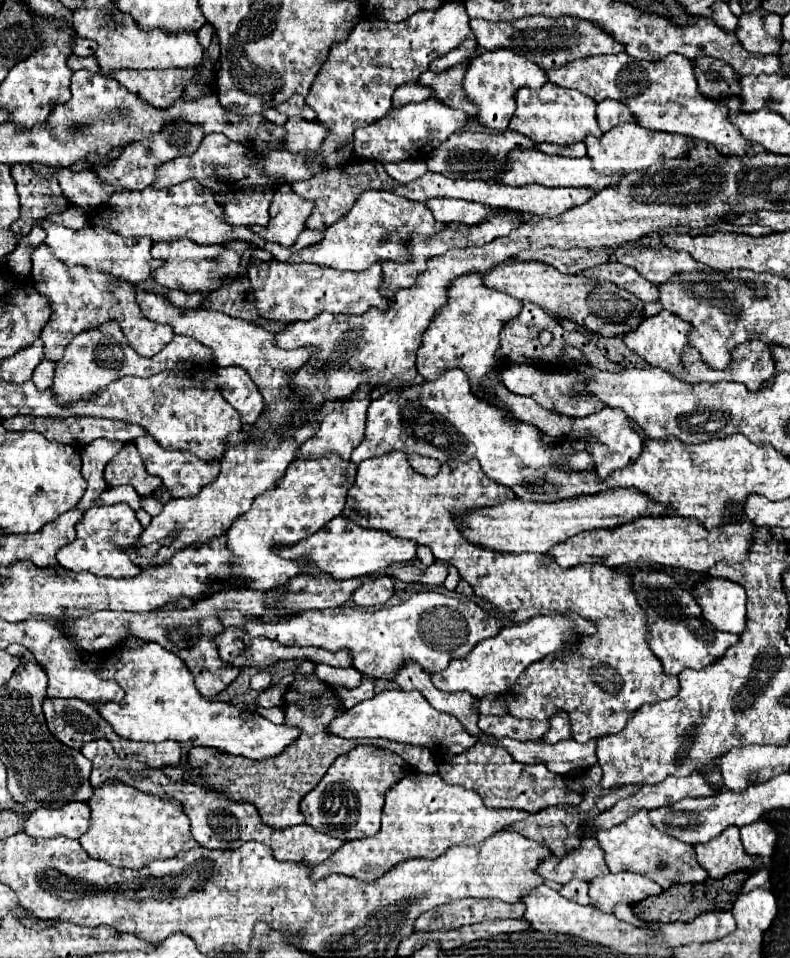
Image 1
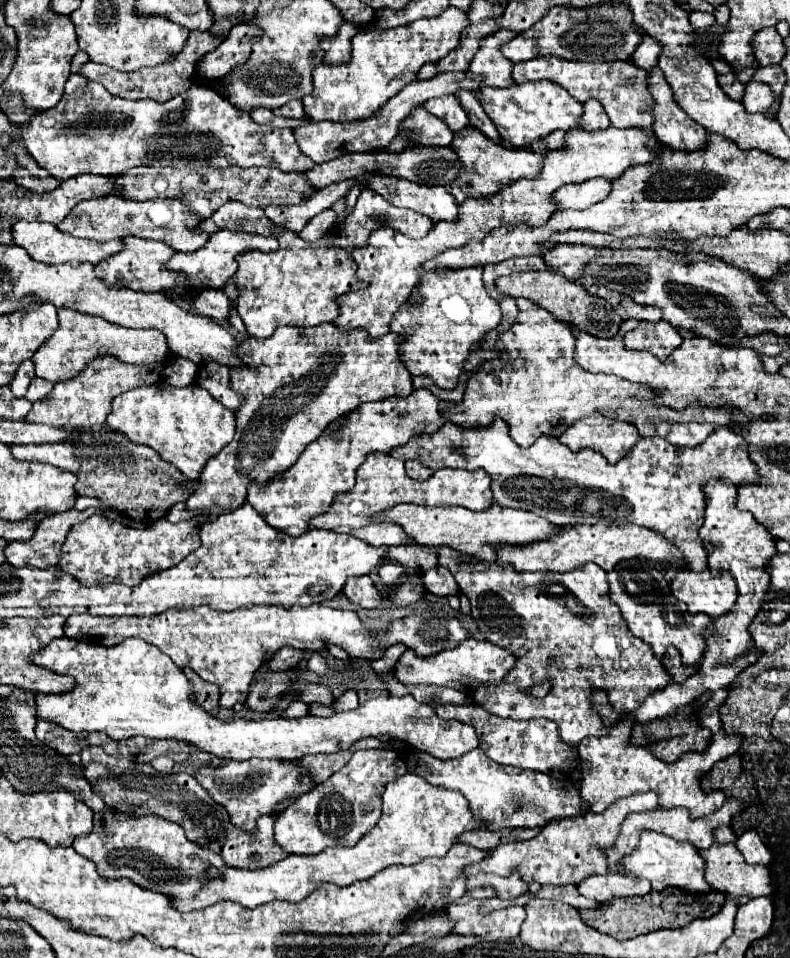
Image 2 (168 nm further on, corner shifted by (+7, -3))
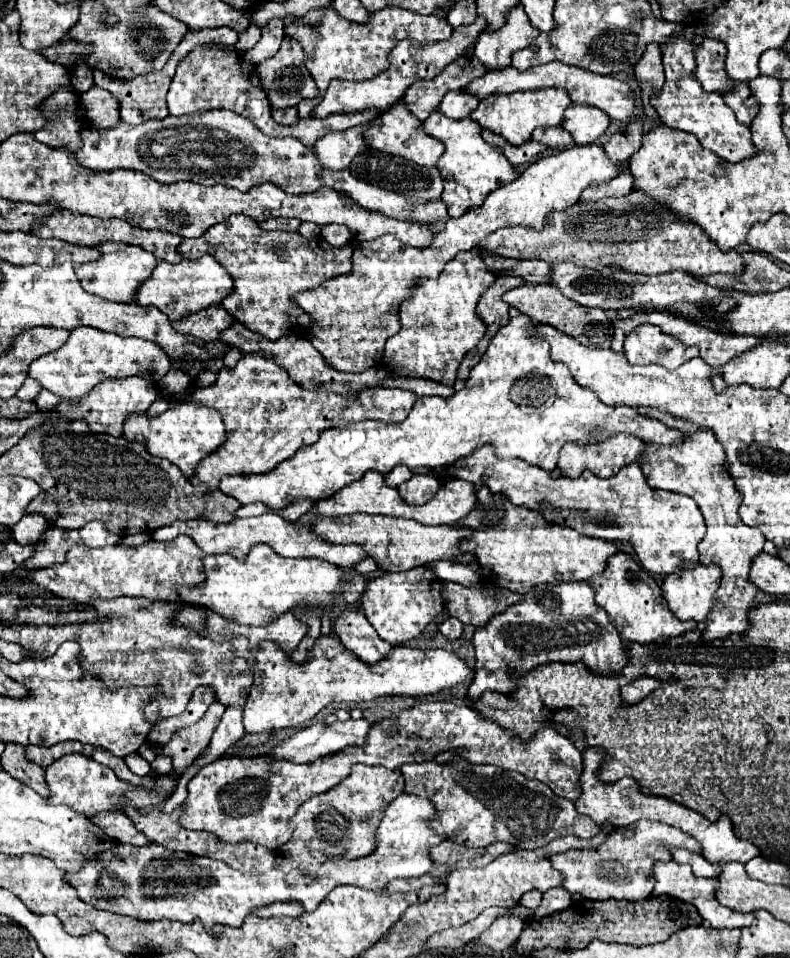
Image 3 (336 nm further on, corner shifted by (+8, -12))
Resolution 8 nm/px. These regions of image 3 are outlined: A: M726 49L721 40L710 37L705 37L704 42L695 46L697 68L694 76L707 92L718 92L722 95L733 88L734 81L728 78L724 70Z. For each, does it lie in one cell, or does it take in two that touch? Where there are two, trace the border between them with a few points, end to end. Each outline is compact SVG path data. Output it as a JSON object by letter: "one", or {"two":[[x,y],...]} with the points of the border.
{"A":"one"}

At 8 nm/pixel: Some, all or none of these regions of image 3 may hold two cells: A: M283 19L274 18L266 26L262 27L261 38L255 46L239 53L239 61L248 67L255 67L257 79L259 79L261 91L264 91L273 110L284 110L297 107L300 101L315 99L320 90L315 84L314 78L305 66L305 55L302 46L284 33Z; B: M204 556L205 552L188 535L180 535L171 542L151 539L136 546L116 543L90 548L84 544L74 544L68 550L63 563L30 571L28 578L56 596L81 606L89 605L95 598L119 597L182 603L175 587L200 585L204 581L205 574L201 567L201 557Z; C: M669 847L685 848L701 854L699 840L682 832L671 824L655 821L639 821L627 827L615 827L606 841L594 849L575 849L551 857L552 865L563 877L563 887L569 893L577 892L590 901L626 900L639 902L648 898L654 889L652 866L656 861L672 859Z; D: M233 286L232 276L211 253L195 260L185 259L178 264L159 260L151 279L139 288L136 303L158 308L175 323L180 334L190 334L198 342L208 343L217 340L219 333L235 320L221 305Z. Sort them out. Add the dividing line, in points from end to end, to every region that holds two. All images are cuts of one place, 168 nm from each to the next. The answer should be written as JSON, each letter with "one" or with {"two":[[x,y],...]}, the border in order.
{"A":{"two":[[284,34],[275,54],[263,59],[255,67]]},"B":"one","C":"one","D":{"two":[[220,305],[213,304],[201,310],[193,311],[174,322]]}}

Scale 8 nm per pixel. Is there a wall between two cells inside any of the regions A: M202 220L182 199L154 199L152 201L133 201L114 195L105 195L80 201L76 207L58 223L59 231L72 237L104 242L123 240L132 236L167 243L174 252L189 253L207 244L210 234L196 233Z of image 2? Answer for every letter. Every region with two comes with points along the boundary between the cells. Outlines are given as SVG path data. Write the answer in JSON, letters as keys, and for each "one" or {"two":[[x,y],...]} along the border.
{"A":"one"}

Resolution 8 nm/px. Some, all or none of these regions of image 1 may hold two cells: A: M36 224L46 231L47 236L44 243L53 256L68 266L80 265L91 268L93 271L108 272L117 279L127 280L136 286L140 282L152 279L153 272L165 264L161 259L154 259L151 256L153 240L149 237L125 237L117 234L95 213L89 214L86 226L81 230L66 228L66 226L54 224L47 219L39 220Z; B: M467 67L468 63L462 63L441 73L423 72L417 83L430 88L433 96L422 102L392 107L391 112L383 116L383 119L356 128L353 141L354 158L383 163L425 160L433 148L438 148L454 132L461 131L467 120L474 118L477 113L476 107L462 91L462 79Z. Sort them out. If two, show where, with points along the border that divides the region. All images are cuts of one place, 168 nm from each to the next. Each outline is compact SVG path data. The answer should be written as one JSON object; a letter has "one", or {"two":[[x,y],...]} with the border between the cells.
{"A":"one","B":{"two":[[433,96],[450,107],[461,109],[469,117]]}}

